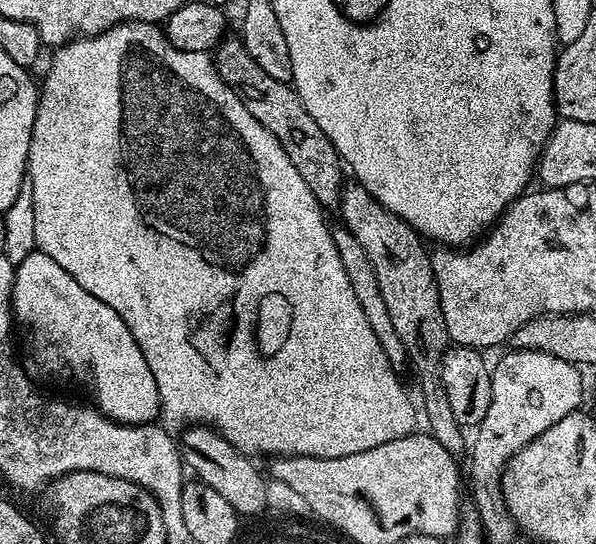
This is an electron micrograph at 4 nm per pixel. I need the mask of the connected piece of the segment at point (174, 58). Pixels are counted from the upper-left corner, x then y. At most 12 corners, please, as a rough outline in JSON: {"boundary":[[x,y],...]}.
{"boundary":[[68,40],[35,247],[162,427],[341,458],[415,412],[206,52]]}

